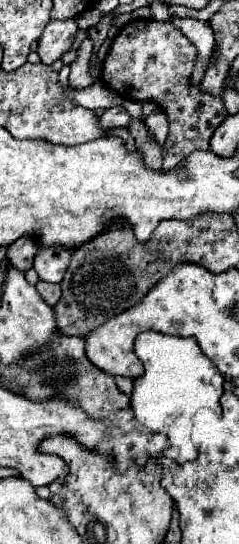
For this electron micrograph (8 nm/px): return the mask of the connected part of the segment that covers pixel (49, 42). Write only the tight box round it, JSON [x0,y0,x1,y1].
[39,19,77,65]

